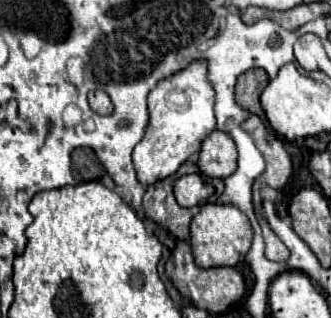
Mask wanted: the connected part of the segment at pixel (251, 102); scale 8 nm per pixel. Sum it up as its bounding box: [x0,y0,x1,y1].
[235,69,269,119]

